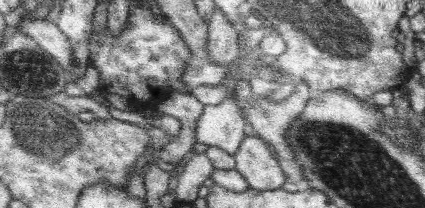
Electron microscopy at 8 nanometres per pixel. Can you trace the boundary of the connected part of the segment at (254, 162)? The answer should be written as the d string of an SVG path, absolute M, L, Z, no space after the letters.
M245 136L233 157L235 169L244 176L250 189L269 191L284 184L285 173L281 165L260 137Z

